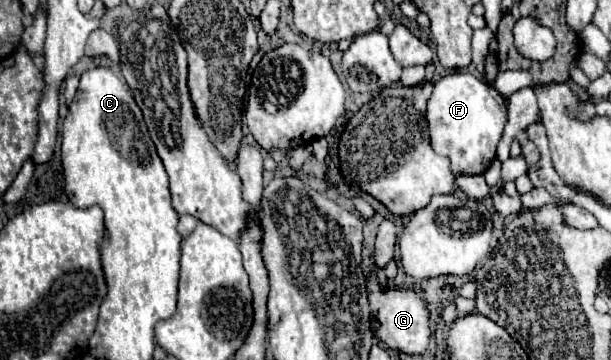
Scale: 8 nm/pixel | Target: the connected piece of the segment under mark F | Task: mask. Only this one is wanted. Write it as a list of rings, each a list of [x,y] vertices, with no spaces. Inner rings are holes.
[[[453,72],[433,84],[433,94],[427,102],[427,122],[433,150],[451,160],[453,172],[483,174],[497,154],[497,144],[507,122],[507,100],[477,76]]]

